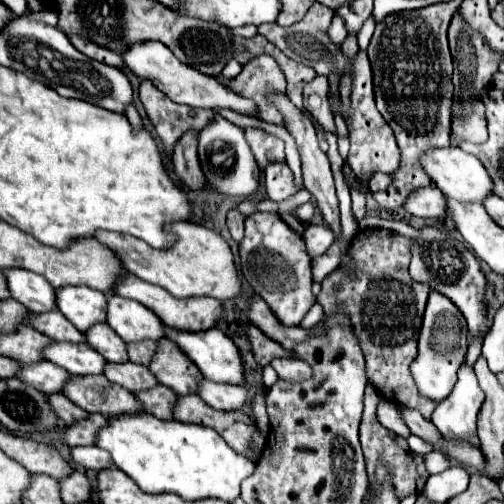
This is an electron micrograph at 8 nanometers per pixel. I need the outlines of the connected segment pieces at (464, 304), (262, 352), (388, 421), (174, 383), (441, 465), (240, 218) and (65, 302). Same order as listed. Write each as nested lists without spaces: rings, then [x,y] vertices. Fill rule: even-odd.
[[[422,228],[420,238],[412,248],[412,264],[410,274],[416,282],[428,284],[432,290],[448,296],[464,314],[470,334],[478,334],[480,330],[488,330],[492,326],[492,318],[486,306],[486,278],[480,268],[478,258],[464,246],[460,234],[446,232],[438,228]]]
[[[248,326],[248,338],[250,338],[250,344],[252,344],[252,352],[254,352],[254,358],[260,366],[268,366],[274,358],[288,358],[292,356],[294,358],[294,352],[282,348],[278,342],[270,340],[260,328],[256,326]]]
[[[382,398],[380,404],[378,404],[378,420],[380,420],[380,424],[384,424],[388,430],[392,430],[392,432],[396,432],[396,434],[400,434],[400,436],[404,436],[404,438],[408,438],[408,436],[412,434],[410,428],[406,426],[402,414],[398,412],[398,406],[396,406],[394,402],[384,400],[384,398]]]
[[[170,338],[158,342],[156,358],[152,358],[148,368],[160,384],[172,388],[178,396],[198,394],[202,372]]]
[[[432,450],[430,454],[424,456],[426,460],[426,468],[430,474],[438,474],[438,472],[444,472],[448,466],[450,466],[450,460],[440,452],[440,450]]]
[[[232,208],[232,210],[228,212],[226,224],[228,224],[228,230],[230,230],[230,234],[232,234],[232,238],[234,238],[236,242],[240,242],[242,236],[244,236],[244,220],[246,220],[246,216],[244,216],[242,212],[238,212],[236,208]]]
[[[66,286],[56,292],[60,312],[80,330],[86,332],[98,322],[106,322],[106,296],[88,286]]]

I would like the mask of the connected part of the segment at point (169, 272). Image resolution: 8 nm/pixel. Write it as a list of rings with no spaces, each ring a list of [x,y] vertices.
[[[174,222],[166,228],[174,234],[178,234],[176,244],[166,250],[156,250],[140,238],[124,236],[118,232],[100,232],[100,234],[96,234],[96,240],[100,240],[110,250],[114,250],[122,258],[122,262],[130,274],[134,274],[150,284],[162,286],[176,298],[210,296],[210,298],[218,298],[218,300],[230,300],[230,298],[240,296],[242,284],[238,280],[232,250],[218,232],[208,230],[206,226],[200,226],[200,224],[192,224],[192,222]]]

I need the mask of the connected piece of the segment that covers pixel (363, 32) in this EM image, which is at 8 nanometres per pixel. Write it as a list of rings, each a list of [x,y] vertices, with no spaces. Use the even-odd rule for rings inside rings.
[[[371,15],[363,24],[357,35],[358,47],[362,51],[366,51],[374,33],[376,23]]]

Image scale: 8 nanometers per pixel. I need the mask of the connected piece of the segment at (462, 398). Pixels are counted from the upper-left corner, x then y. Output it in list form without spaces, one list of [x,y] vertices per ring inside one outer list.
[[[464,362],[458,370],[458,382],[452,388],[452,394],[438,404],[432,422],[446,438],[466,438],[478,446],[480,438],[476,434],[476,422],[482,402],[484,392],[478,386],[474,368]]]

